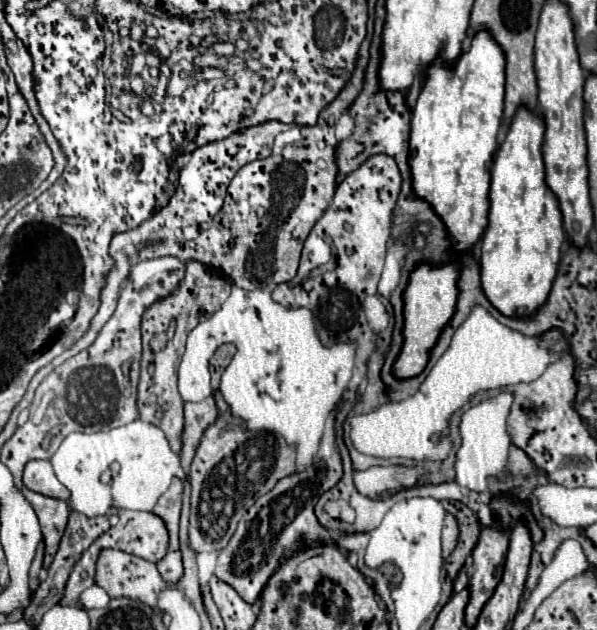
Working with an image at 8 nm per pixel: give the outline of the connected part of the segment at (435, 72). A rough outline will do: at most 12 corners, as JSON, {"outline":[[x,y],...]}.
{"outline":[[490,30],[426,68],[416,196],[454,250],[486,228],[506,58]]}

